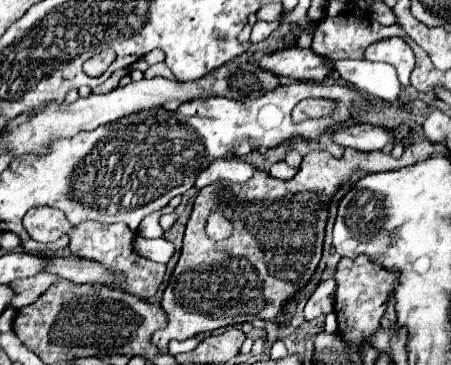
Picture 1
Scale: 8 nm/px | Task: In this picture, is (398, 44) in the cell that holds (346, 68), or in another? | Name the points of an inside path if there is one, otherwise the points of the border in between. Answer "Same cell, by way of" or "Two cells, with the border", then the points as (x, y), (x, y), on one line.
Two cells, with the border (365, 58), (371, 62), (380, 62), (391, 65), (395, 69), (395, 72), (397, 73), (398, 81), (400, 81), (400, 83), (403, 86)

